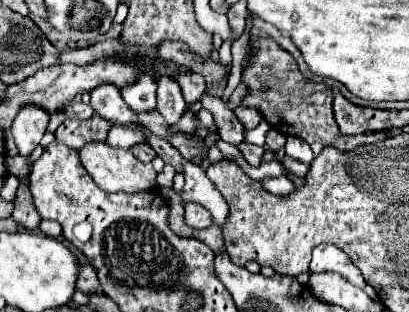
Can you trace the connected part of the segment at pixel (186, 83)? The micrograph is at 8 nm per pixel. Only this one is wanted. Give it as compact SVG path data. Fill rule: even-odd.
M187 72L187 74L179 76L177 82L179 82L181 90L183 90L183 98L185 98L187 106L189 106L189 104L195 104L195 102L203 96L203 92L205 92L205 88L207 88L205 80L203 80L199 74L195 74L195 72Z

